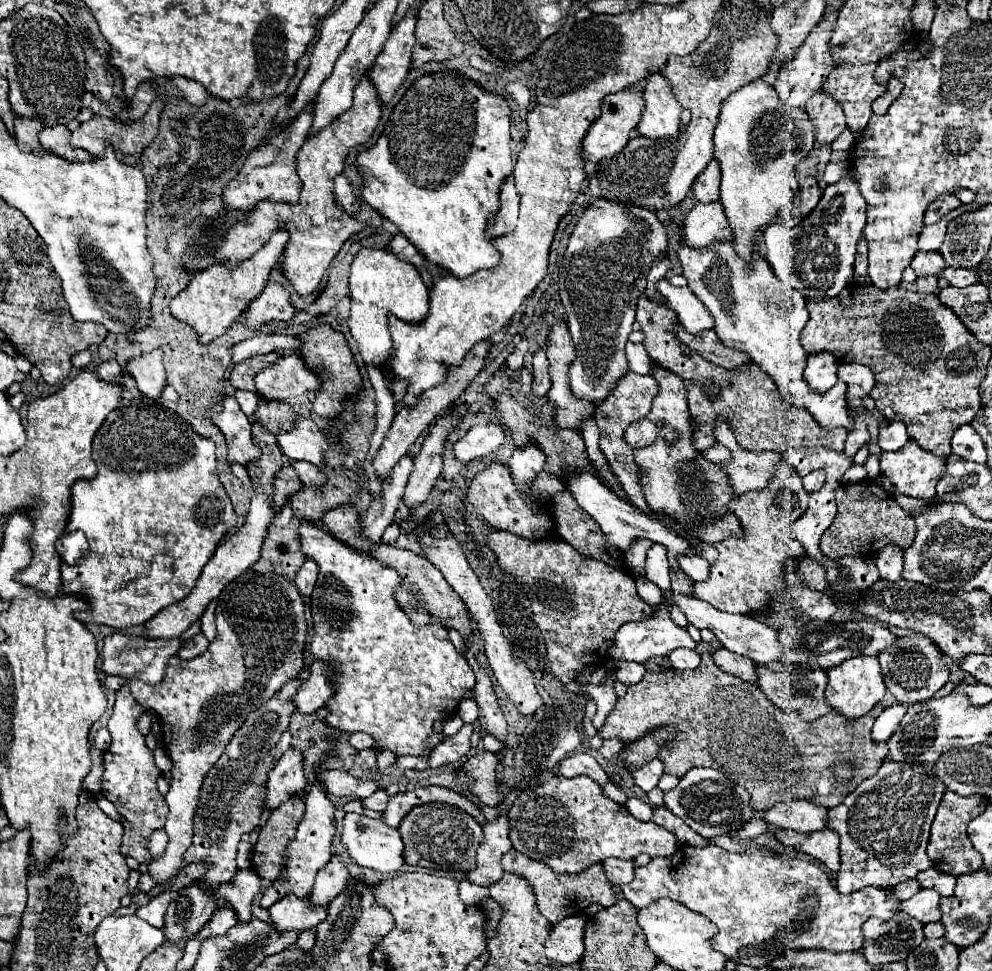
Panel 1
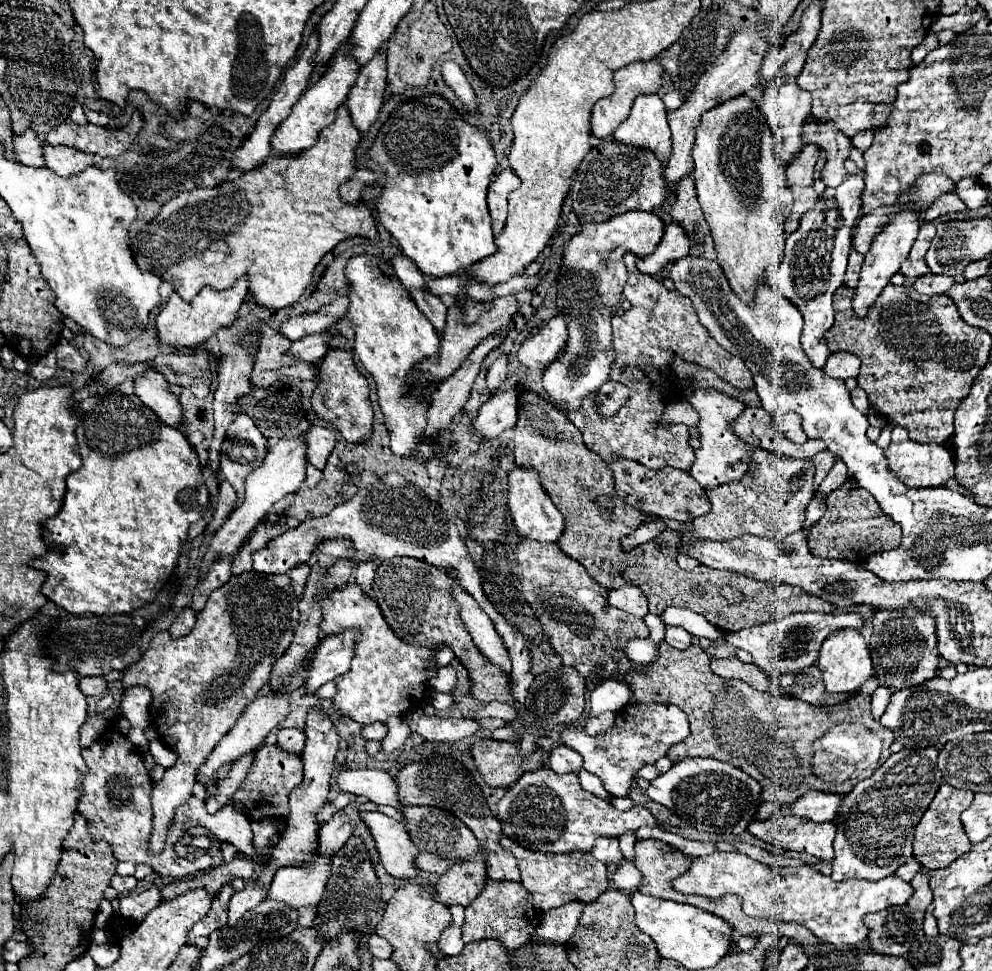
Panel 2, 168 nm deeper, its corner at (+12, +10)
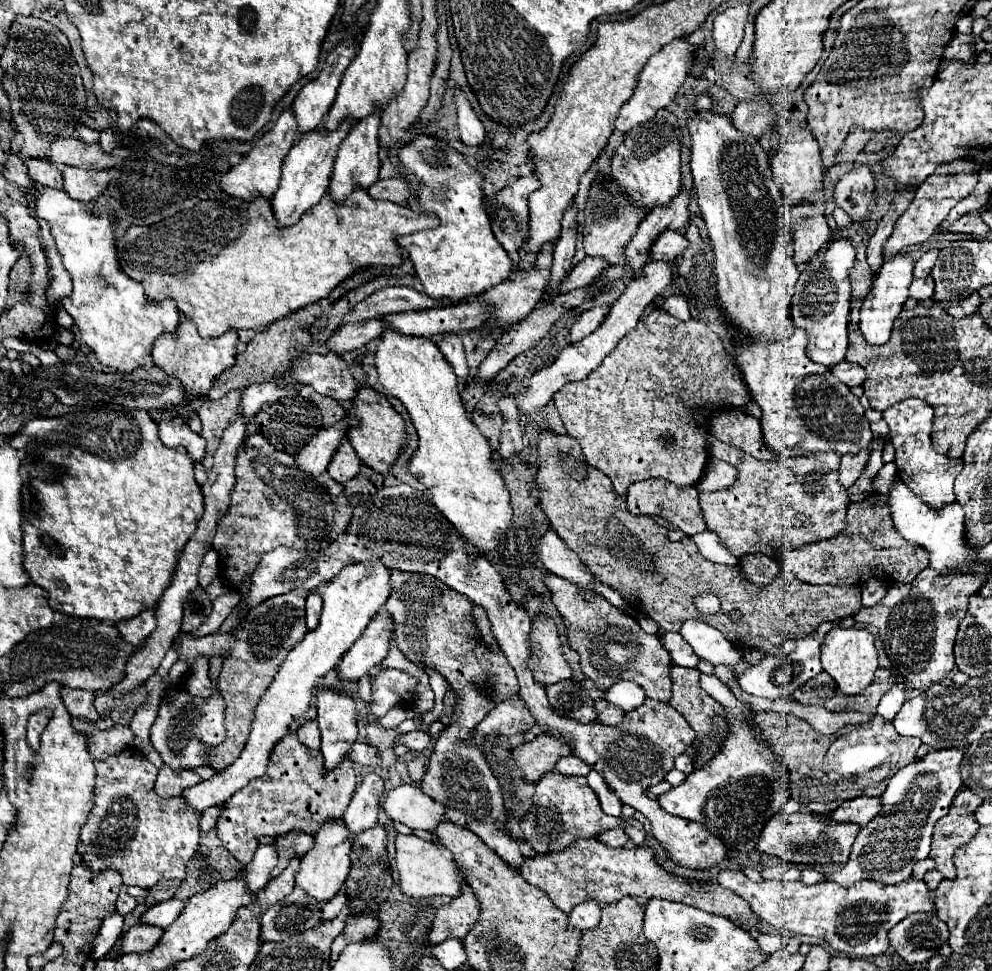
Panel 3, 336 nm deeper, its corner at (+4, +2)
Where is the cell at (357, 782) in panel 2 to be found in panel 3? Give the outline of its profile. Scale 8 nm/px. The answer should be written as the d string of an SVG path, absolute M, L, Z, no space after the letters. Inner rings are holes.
M400 785L388 791L382 809L392 821L400 821L410 829L434 831L444 821L444 805L436 803L416 785Z

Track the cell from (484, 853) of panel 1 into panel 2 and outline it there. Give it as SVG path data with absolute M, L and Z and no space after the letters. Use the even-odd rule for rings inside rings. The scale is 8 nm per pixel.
M478 851L474 857L466 859L462 867L452 867L434 885L434 899L446 907L462 905L468 907L484 889L486 879L486 851Z

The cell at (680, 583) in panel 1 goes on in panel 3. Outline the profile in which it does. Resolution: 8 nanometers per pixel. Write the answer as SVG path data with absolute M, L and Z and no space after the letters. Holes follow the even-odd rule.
M542 431L538 437L536 463L538 463L538 475L534 483L538 487L538 499L556 533L582 559L582 563L592 571L598 583L604 583L614 591L620 591L620 595L624 595L624 599L630 601L632 609L652 617L666 631L680 631L680 625L686 619L704 619L706 623L712 623L712 627L722 631L724 637L738 649L758 647L762 651L770 651L770 647L780 645L788 635L802 635L808 631L816 631L824 621L834 623L836 619L854 615L862 607L858 585L854 587L810 585L798 581L790 571L784 571L770 585L758 587L742 577L740 567L720 565L704 559L690 537L684 537L682 541L670 541L666 527L658 525L652 517L632 515L626 509L626 495L616 495L612 489L612 481L602 471L592 469L588 463L584 463L584 453L580 451L580 445L566 433L560 435L554 431ZM700 591L712 591L720 597L722 609L718 615L704 617L694 609L692 597ZM732 611L742 613L738 621L730 619Z

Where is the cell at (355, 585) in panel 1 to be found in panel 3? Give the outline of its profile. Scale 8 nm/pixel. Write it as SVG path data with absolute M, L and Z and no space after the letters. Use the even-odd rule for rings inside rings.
M382 669L376 677L370 677L372 701L368 701L368 709L372 715L384 717L390 709L398 707L402 701L414 701L414 689L418 679L400 669Z

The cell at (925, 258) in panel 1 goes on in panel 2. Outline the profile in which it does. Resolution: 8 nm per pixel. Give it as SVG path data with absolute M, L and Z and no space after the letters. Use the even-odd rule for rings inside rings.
M906 259L906 261L902 263L900 273L902 273L904 277L908 277L908 279L916 279L916 277L922 277L922 275L928 273L928 265L924 263L924 259L922 259L922 261L910 261L910 259Z

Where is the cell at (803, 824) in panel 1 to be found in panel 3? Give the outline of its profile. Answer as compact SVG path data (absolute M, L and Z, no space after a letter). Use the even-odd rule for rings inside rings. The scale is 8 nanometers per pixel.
M856 797L852 801L842 803L838 809L828 813L828 817L836 823L856 823L862 827L878 813L880 813L878 797Z

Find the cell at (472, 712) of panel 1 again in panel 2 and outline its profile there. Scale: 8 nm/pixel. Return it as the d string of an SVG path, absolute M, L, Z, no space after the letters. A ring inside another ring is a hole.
M436 693L436 695L432 697L432 707L434 707L436 711L446 711L446 709L450 709L450 707L452 707L452 695L448 695L448 693Z

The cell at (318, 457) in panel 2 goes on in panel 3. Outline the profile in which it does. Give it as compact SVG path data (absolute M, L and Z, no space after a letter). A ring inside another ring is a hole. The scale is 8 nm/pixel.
M346 441L336 449L328 465L328 475L338 483L346 483L354 475L358 475L358 471L360 471L360 457L352 449L352 445Z

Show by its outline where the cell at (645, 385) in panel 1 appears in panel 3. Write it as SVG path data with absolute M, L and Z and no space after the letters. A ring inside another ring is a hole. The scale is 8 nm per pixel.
M646 479L646 481L632 483L632 487L628 487L626 499L628 499L628 511L632 515L664 517L668 523L672 523L674 527L678 527L686 535L694 535L694 533L700 533L706 529L704 513L700 511L696 487L678 487L678 485L672 485L664 479Z

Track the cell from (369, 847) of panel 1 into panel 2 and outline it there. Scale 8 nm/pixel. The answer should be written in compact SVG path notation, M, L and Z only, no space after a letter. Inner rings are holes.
M362 813L370 827L382 865L394 879L412 879L418 875L418 847L412 843L406 827L382 813Z

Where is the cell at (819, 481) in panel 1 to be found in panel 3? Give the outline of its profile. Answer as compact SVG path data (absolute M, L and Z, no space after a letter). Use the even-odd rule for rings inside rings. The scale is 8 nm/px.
M870 443L866 449L862 449L856 455L842 455L840 469L838 469L838 481L842 483L842 487L848 489L862 475L862 469L866 467L872 449L874 449L874 443Z

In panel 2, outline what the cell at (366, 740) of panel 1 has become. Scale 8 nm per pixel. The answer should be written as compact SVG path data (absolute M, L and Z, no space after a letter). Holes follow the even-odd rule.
M372 723L372 725L366 725L362 729L362 735L366 739L378 739L378 741L382 741L386 737L386 733L388 733L388 725L386 723Z

